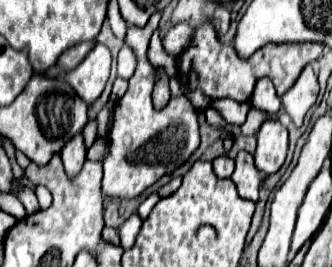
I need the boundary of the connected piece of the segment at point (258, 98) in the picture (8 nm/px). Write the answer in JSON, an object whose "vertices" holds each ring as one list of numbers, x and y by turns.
{"vertices":[[264,78,256,84,254,88,254,94,252,94,252,100,250,104,262,112,268,112,268,114,276,114,280,110,280,98,276,96,276,90,274,90,274,84]]}

